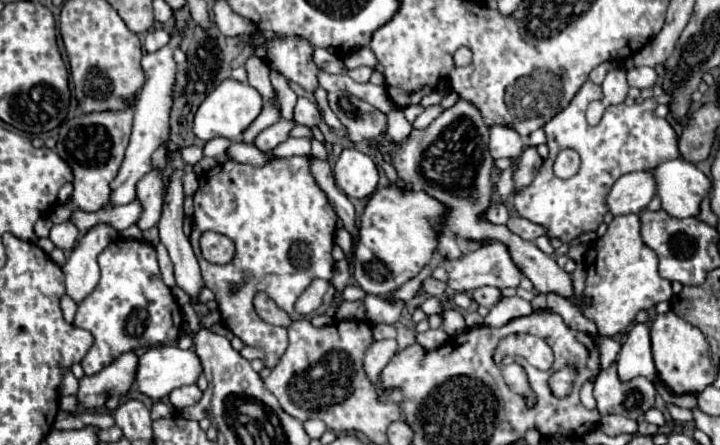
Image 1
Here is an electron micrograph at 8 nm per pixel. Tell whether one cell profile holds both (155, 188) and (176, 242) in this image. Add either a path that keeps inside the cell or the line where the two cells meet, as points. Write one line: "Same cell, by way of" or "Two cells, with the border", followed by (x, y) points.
Two cells, with the border (156, 226), (159, 223), (162, 214), (164, 195), (166, 194), (167, 180)

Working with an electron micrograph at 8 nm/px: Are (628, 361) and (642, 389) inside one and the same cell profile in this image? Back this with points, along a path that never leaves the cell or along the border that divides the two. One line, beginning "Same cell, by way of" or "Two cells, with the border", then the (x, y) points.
Two cells, with the border (615, 363), (621, 382), (627, 383), (633, 380), (633, 378), (644, 376), (647, 380), (654, 383)

